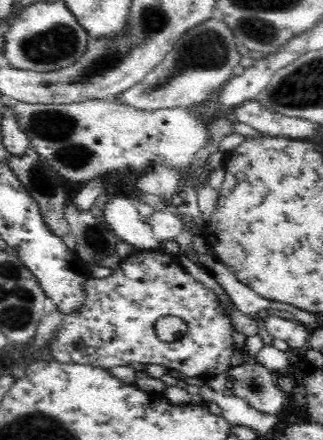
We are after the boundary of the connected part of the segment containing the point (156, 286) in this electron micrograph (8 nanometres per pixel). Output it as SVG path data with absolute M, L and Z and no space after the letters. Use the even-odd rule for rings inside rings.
M160 249L139 250L121 261L119 268L105 279L89 277L85 285L86 299L83 307L72 314L65 314L61 324L53 334L49 345L51 353L59 363L102 367L111 370L121 365L143 363L163 365L172 372L180 372L187 377L209 379L227 371L229 359L234 352L234 333L232 319L222 311L220 299L209 287L196 281L180 265L176 255L169 255ZM174 315L187 323L188 331L177 341L161 341L155 332L157 319Z

